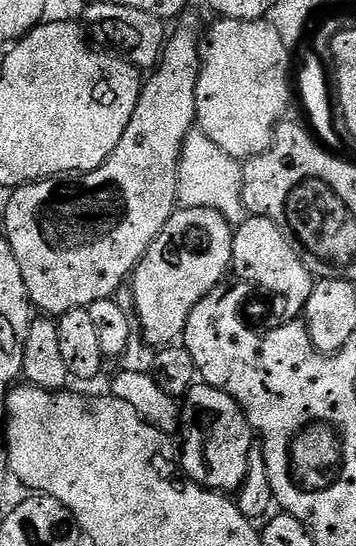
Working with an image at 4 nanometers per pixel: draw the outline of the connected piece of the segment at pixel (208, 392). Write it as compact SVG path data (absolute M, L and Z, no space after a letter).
M203 381L194 382L182 399L182 426L178 435L184 438L178 443L178 459L187 478L207 487L209 491L239 492L248 472L248 454L254 446L254 432L244 417L244 410L229 395Z

